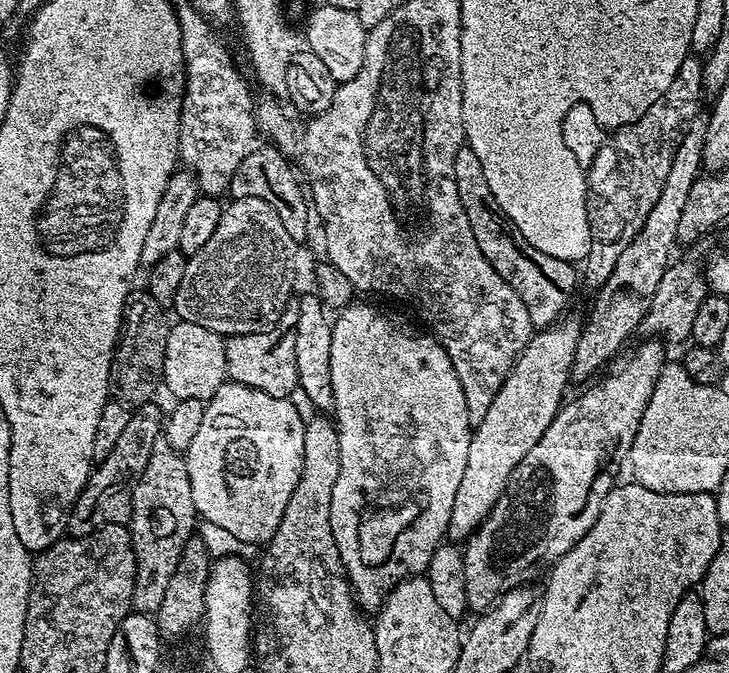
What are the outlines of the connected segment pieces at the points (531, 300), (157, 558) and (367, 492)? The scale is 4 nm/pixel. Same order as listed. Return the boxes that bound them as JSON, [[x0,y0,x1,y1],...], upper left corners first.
[[454,146,578,330],[130,438,198,614],[330,302,472,609]]

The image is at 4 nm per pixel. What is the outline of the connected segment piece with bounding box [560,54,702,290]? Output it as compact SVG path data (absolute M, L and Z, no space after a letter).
M689 54L678 66L674 82L670 82L670 90L666 90L666 94L662 94L662 98L658 98L658 102L654 102L654 106L650 106L638 122L615 129L611 134L600 127L588 104L576 104L566 110L564 121L560 124L562 138L568 147L569 157L574 158L575 163L577 160L581 164L577 165L586 173L584 201L592 245L588 259L582 264L582 280L592 290L599 290L606 278L610 278L610 270L614 270L618 254L632 240L654 202L658 202L676 141L702 97L701 82L701 57Z

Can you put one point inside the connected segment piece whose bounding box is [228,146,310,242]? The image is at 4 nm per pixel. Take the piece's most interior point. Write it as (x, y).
(264, 173)

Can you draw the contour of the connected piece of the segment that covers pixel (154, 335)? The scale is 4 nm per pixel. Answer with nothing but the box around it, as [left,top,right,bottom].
[108,290,170,406]

